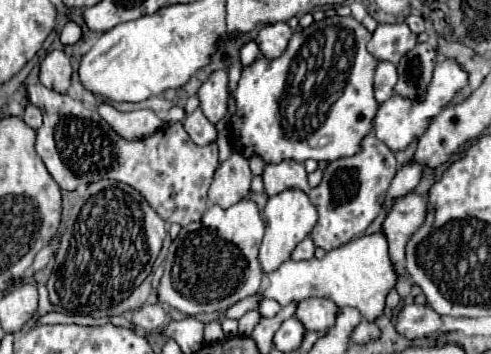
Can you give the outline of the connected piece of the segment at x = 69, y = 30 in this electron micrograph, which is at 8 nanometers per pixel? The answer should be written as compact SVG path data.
M69 21L62 29L60 34L60 40L63 45L75 44L82 35L82 31L79 25L73 21Z

